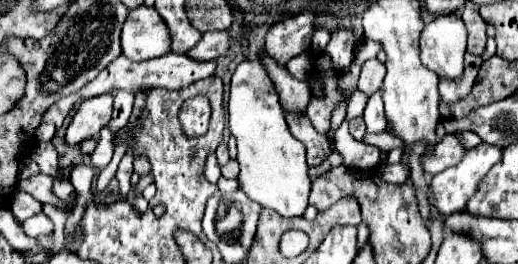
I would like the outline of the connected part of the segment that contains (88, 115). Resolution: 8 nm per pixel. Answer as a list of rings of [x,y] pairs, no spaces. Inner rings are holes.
[[[98,95],[82,101],[66,129],[66,145],[74,147],[86,139],[96,137],[98,131],[110,121],[110,115],[112,95]]]

